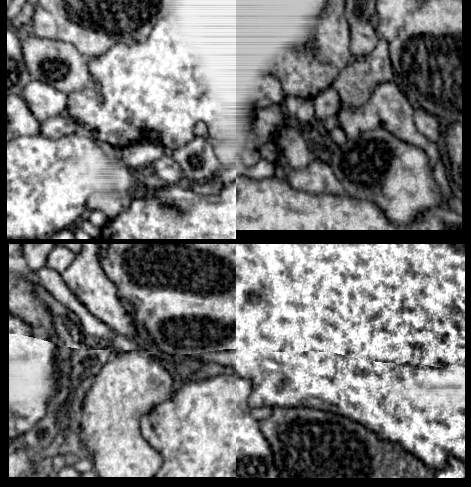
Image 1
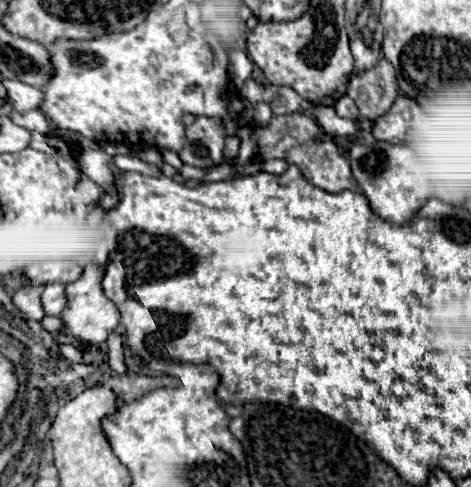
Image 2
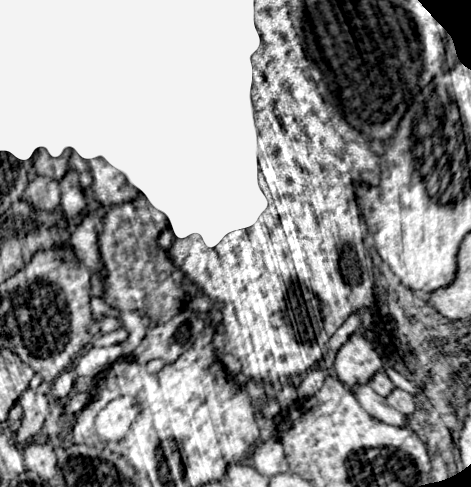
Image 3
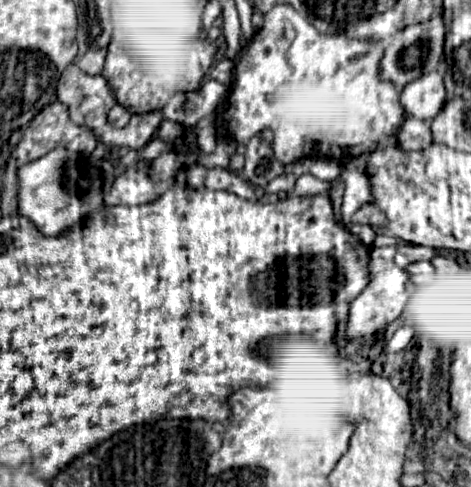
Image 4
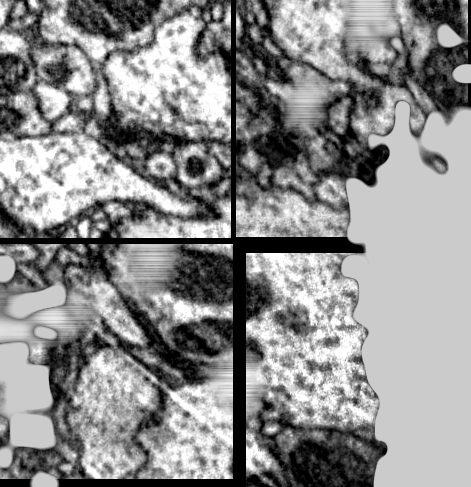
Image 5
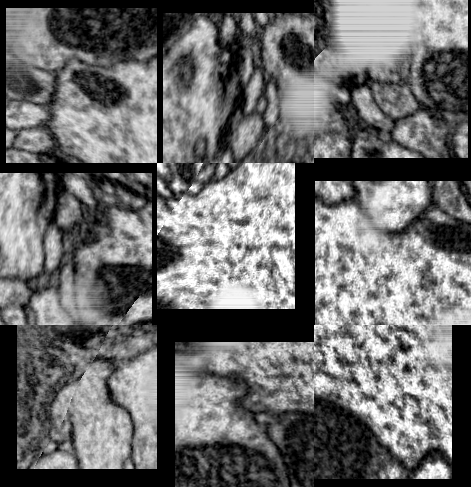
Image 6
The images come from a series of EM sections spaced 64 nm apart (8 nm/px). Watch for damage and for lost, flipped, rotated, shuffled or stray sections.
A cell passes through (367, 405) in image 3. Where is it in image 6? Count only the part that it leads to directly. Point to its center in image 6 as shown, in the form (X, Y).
(2, 294)

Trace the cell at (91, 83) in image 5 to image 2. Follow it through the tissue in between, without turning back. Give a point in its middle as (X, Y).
(26, 62)

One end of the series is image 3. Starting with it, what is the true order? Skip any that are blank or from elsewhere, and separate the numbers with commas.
3, 6, 2, 4, 1, 5

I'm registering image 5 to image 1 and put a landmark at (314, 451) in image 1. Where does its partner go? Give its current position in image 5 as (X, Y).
(318, 468)

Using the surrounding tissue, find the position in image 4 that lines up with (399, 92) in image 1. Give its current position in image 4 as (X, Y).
(46, 109)

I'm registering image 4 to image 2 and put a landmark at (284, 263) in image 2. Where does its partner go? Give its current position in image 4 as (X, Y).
(188, 281)

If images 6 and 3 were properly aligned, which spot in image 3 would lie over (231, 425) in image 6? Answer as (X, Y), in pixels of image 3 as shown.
(397, 165)

